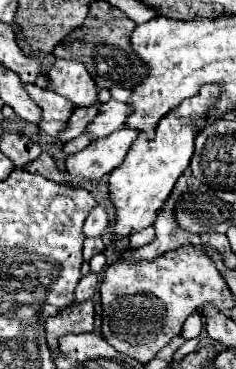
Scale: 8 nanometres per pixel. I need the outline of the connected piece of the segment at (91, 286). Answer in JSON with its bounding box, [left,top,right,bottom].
[75,272,99,302]

